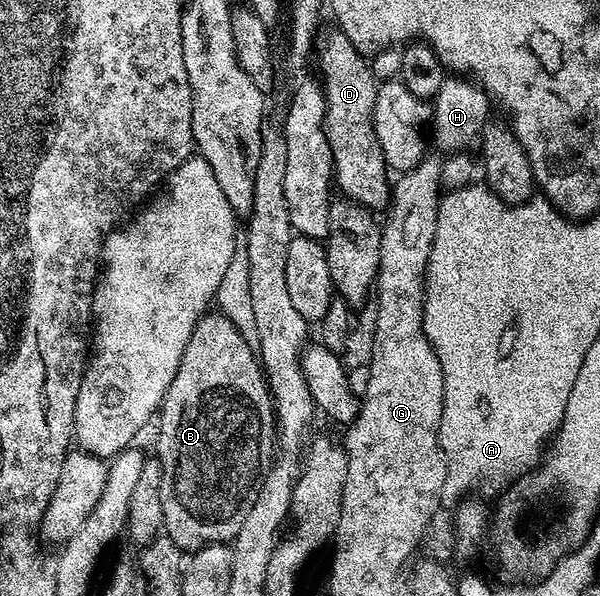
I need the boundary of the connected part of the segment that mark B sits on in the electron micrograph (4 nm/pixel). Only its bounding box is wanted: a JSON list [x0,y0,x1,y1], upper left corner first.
[155,315,270,553]

